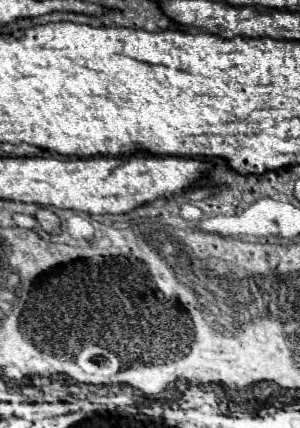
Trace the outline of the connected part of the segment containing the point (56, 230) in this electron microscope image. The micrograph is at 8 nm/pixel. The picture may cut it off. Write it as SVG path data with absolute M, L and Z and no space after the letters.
M38 210L36 220L38 220L38 224L40 224L48 234L60 234L60 232L62 232L62 228L60 228L60 218L58 218L54 212L50 212L50 210Z

